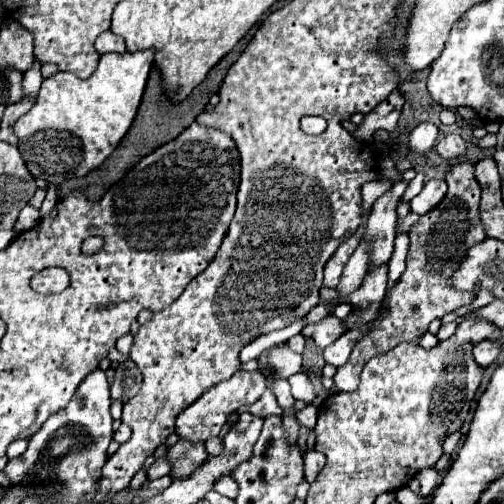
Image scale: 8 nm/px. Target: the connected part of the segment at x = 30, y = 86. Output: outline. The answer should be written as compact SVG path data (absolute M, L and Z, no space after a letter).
M35 61L35 65L23 75L23 99L33 99L37 93L39 93L39 87L41 87L41 63Z

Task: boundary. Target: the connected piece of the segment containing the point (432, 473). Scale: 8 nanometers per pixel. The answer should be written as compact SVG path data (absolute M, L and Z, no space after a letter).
M427 467L427 469L417 473L417 479L421 483L421 489L419 489L417 495L419 497L429 497L435 491L435 487L439 485L439 481L441 481L441 473L437 469L433 469L433 467Z

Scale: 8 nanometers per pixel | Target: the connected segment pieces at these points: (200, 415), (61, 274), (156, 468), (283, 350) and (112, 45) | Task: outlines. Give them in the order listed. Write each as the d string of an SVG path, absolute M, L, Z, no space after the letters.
M237 371L231 379L211 387L207 393L203 393L203 397L199 397L199 401L195 401L191 407L187 407L179 417L177 417L177 437L183 439L183 441L207 441L209 437L215 437L219 435L221 427L225 425L225 419L229 413L233 413L235 409L239 407L245 407L245 405L253 405L261 395L263 391L267 389L267 383L265 383L265 377L259 373L259 371Z
M51 267L39 271L31 279L31 289L37 293L61 293L69 285L69 275L61 267Z
M161 457L161 459L157 459L157 461L147 469L147 479L151 481L151 479L165 477L169 471L171 471L171 463L169 463L165 457Z
M277 345L269 355L269 365L271 365L271 371L275 377L289 379L291 375L301 371L303 359L299 353L293 353L289 347Z
M105 31L105 33L101 33L101 35L97 37L97 41L95 41L95 51L97 51L99 55L111 53L111 51L123 53L123 51L125 51L125 41L123 41L123 37L119 37L119 35L111 33L111 31Z

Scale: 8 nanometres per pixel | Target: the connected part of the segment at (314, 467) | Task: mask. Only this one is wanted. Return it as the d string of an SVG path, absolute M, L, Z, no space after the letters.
M315 449L305 453L305 479L307 479L307 483L315 481L315 477L323 469L323 465L325 465L325 455L323 453L319 453Z

